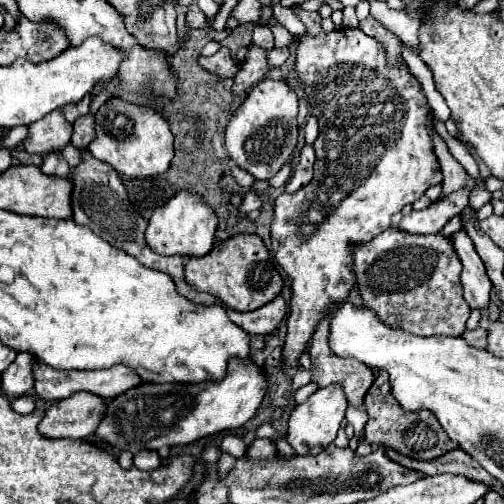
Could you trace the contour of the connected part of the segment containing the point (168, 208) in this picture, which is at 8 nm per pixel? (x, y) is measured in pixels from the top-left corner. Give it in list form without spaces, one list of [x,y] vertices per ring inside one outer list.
[[[182,190],[166,206],[160,206],[152,212],[152,218],[146,230],[146,242],[154,252],[164,256],[172,256],[172,254],[206,256],[214,246],[216,228],[218,228],[218,216],[210,208],[210,204],[206,204],[200,194]]]

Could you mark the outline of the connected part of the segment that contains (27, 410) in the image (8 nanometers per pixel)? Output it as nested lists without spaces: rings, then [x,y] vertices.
[[[22,394],[18,398],[12,398],[12,410],[18,414],[32,414],[36,408],[34,394]]]

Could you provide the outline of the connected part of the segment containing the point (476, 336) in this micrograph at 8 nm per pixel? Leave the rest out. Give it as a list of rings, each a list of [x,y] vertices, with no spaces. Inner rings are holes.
[[[476,328],[476,330],[466,330],[462,336],[468,344],[476,346],[476,348],[486,348],[486,330],[484,328]]]

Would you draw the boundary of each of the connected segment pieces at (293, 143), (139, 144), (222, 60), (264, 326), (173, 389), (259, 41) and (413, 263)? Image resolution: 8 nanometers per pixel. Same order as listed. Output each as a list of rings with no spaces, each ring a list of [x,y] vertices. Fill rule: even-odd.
[[[284,80],[258,82],[234,110],[226,126],[230,158],[256,180],[270,180],[284,164],[294,160],[298,146],[298,96]]]
[[[112,98],[100,106],[94,118],[96,118],[96,138],[90,142],[88,152],[96,160],[108,162],[124,178],[146,178],[168,170],[174,158],[172,146],[174,138],[166,118],[152,106],[138,106],[124,102],[120,98]],[[110,112],[116,114],[114,120],[110,118]]]
[[[222,46],[214,56],[208,56],[208,58],[202,56],[200,66],[208,68],[208,72],[214,72],[214,74],[226,76],[226,78],[234,78],[236,70],[238,70],[238,64],[232,60],[230,48],[226,48],[226,46]]]
[[[278,296],[276,300],[264,304],[258,310],[236,312],[232,308],[226,308],[226,314],[234,324],[238,324],[248,334],[270,334],[282,322],[282,318],[286,316],[286,310],[288,310],[286,300]]]
[[[233,357],[229,360],[228,374],[220,382],[200,382],[200,384],[142,384],[140,388],[128,390],[124,396],[118,396],[116,400],[108,402],[108,414],[104,416],[104,422],[100,422],[96,436],[116,450],[128,448],[132,454],[140,452],[142,448],[158,450],[162,446],[176,446],[176,444],[190,444],[196,442],[208,434],[216,434],[222,430],[240,428],[246,424],[260,408],[264,394],[266,394],[268,378],[262,372],[262,368],[252,360],[240,360]]]
[[[257,25],[253,31],[252,44],[269,51],[274,48],[274,36],[268,26]]]
[[[390,226],[382,234],[378,234],[372,242],[354,248],[354,272],[364,304],[372,312],[376,312],[376,316],[380,316],[384,324],[390,324],[396,330],[408,330],[410,334],[418,334],[418,336],[432,336],[432,334],[462,336],[462,332],[466,330],[470,308],[462,298],[462,288],[460,288],[462,262],[456,250],[452,248],[450,236],[444,236],[440,232],[426,236],[408,234],[398,226]]]

